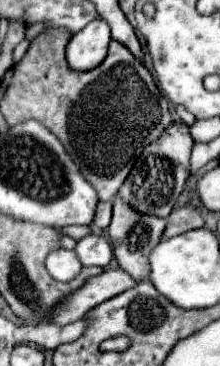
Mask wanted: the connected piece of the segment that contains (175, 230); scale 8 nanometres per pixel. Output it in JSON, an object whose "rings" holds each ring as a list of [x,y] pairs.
{"rings":[[[176,206],[170,214],[164,238],[172,238],[172,236],[178,236],[178,234],[194,230],[194,228],[202,228],[202,226],[204,226],[204,218],[200,216],[200,212],[194,206],[182,206],[182,208]]]}

